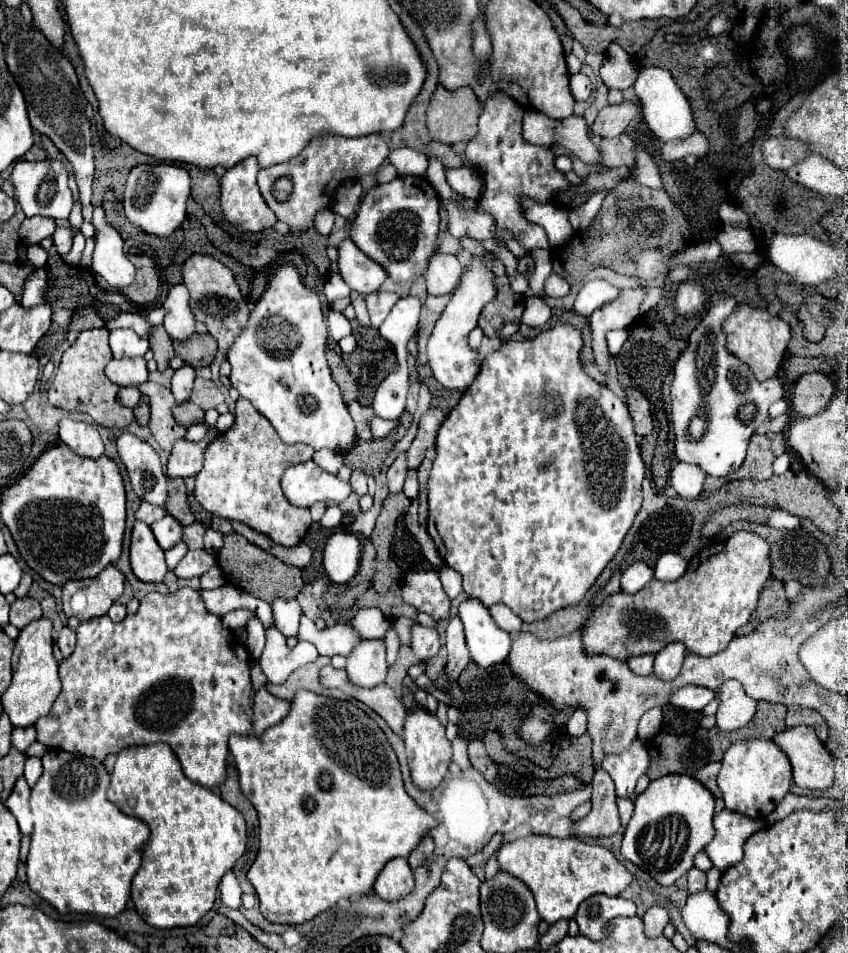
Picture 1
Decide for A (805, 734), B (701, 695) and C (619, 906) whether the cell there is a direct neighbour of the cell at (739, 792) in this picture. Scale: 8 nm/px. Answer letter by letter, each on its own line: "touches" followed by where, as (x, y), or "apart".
A: touches (785, 757)
B: apart
C: apart

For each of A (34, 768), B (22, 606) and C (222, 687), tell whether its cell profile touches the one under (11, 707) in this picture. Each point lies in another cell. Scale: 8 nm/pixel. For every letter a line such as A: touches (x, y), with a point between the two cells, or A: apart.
A: apart
B: touches (31, 621)
C: touches (55, 698)

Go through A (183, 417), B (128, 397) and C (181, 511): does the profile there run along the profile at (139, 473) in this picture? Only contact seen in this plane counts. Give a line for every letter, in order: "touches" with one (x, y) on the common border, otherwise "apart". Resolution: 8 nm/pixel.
A: apart
B: apart
C: touches (168, 494)

